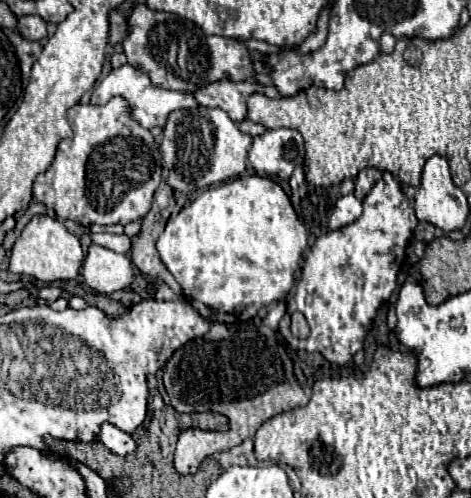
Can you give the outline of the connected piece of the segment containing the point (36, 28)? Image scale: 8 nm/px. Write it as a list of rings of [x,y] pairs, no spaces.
[[[21,16],[19,32],[27,40],[43,40],[47,38],[47,22],[43,22],[39,16]]]

